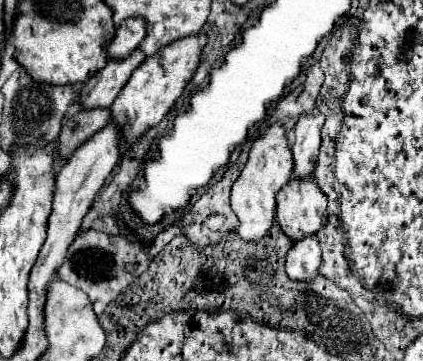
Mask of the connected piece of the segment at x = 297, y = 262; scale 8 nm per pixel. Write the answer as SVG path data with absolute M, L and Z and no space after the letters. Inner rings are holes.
M308 235L292 243L286 253L286 273L294 281L310 279L320 267L320 243L316 235Z

